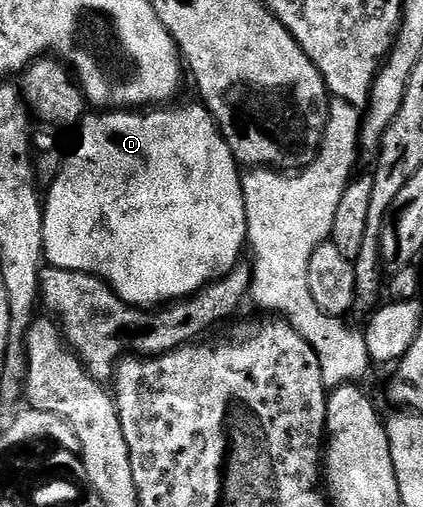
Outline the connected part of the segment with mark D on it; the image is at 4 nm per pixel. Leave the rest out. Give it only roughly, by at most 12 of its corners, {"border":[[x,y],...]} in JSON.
{"border":[[200,103],[93,111],[44,198],[45,261],[129,305],[246,248]]}

